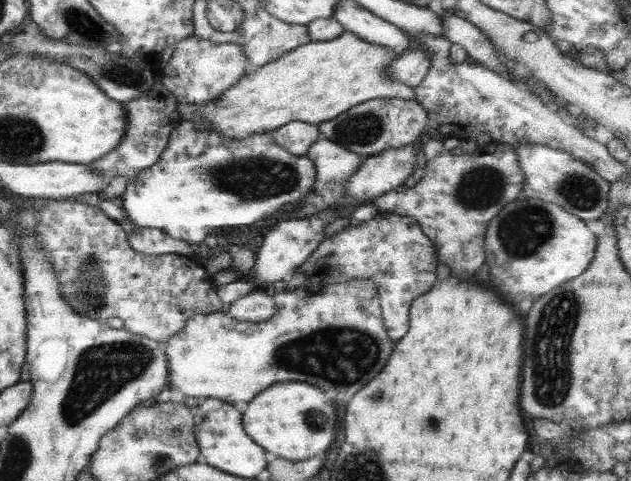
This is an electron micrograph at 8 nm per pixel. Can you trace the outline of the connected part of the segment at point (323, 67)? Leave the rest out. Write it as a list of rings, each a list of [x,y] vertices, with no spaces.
[[[344,31],[329,41],[310,41],[246,73],[211,103],[178,103],[177,110],[181,120],[207,122],[222,139],[240,141],[251,134],[272,132],[290,121],[320,124],[369,100],[397,97],[415,102],[414,88],[387,78],[395,56],[385,46],[369,44],[354,33]]]

